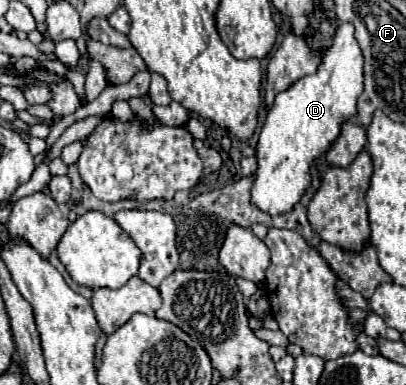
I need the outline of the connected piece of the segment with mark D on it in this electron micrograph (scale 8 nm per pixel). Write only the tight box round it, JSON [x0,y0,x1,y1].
[251,23,363,217]

